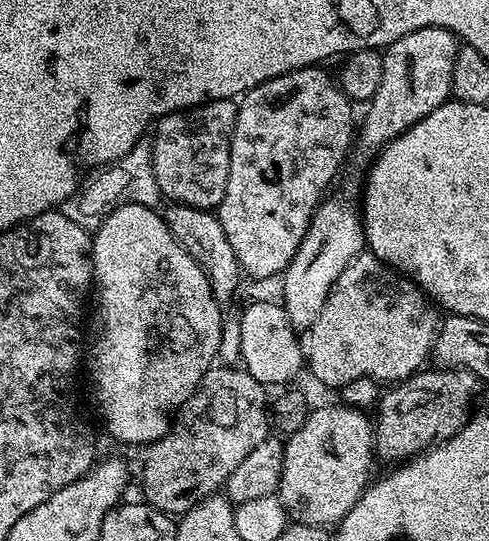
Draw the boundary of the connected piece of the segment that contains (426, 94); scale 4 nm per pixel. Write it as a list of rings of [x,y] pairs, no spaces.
[[[432,25],[423,27],[419,31],[411,31],[411,35],[403,35],[395,43],[391,43],[384,50],[381,62],[383,63],[383,79],[379,79],[379,91],[368,101],[365,118],[359,121],[359,145],[361,149],[370,155],[390,145],[403,131],[407,131],[419,119],[431,115],[435,107],[439,107],[444,101],[450,100],[453,92],[453,67],[457,59],[459,48],[458,38],[451,31],[440,29]]]

